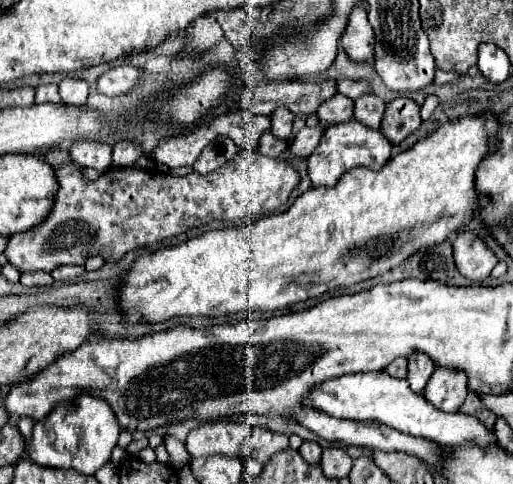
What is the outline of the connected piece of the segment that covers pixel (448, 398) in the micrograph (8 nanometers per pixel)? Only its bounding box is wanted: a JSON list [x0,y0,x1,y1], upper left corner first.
[424,366,468,412]

